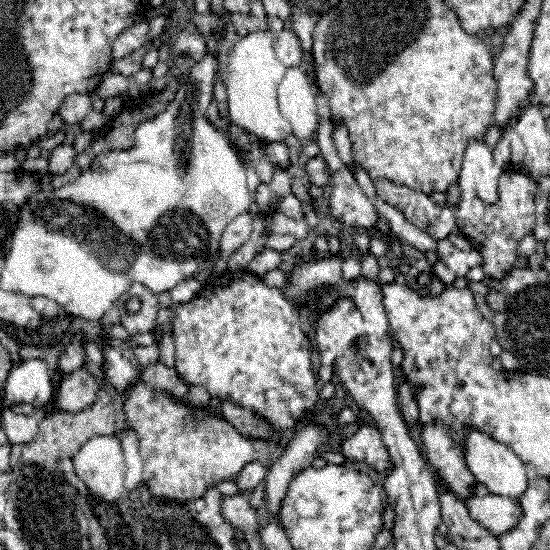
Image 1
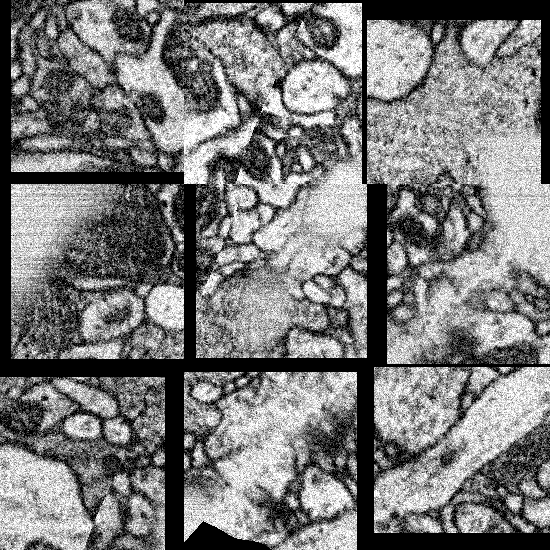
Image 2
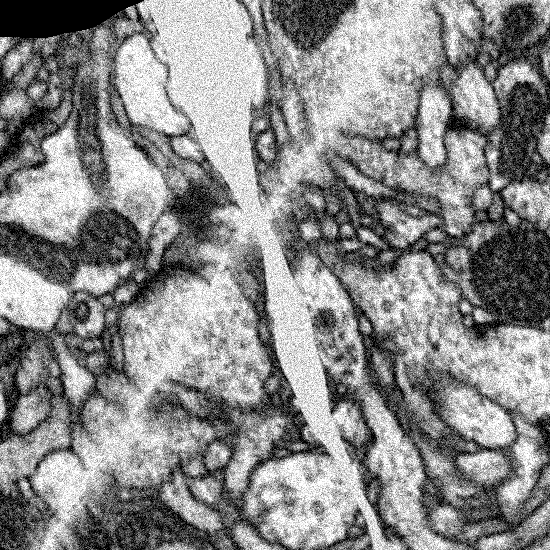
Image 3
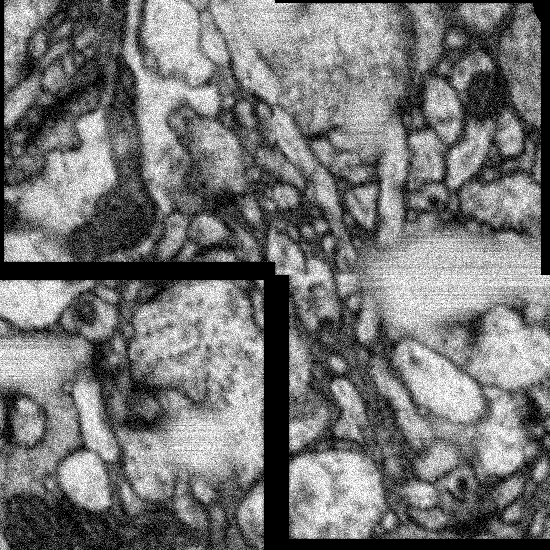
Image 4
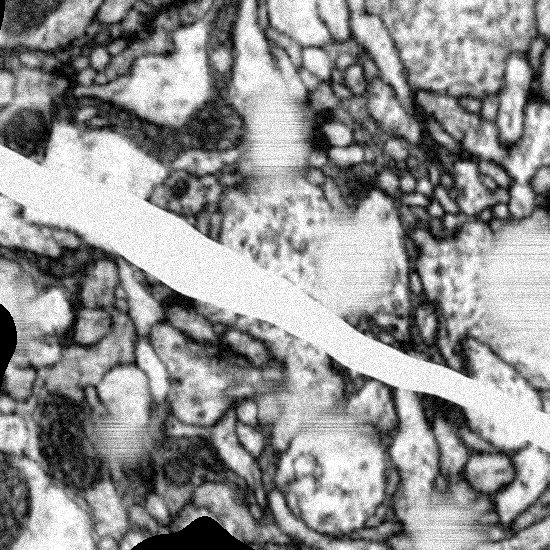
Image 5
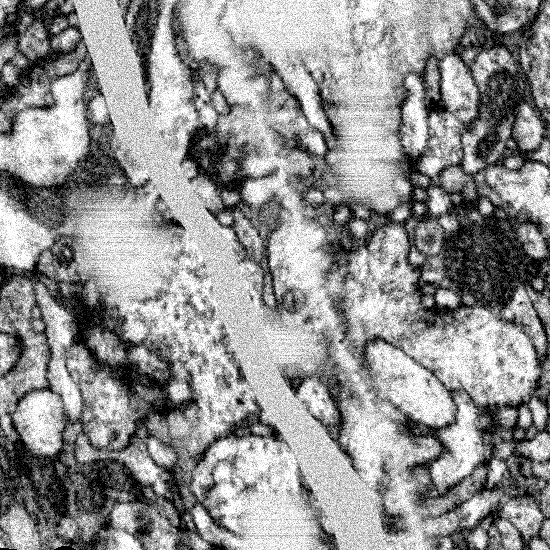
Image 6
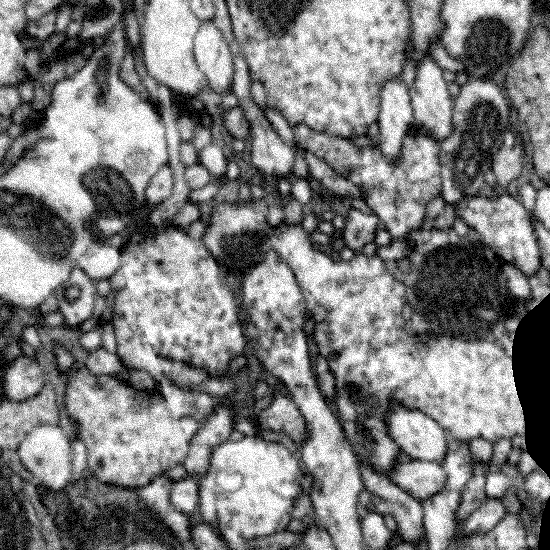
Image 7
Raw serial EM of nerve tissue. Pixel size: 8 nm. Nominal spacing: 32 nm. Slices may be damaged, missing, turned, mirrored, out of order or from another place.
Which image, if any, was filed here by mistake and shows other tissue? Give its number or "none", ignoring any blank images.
2

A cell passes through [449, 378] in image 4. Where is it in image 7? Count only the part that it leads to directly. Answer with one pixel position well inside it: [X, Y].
[419, 436]

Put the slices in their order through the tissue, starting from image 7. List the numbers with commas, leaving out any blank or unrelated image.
7, 1, 3, 5, 6, 4

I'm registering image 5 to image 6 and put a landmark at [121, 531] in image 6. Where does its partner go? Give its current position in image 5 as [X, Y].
[205, 508]

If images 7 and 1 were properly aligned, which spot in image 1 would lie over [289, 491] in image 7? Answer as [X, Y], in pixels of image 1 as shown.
[369, 521]

